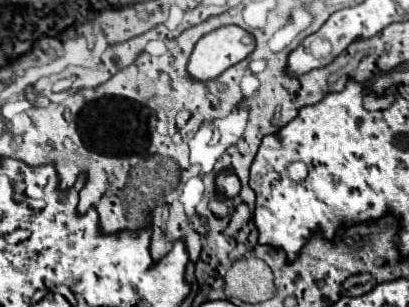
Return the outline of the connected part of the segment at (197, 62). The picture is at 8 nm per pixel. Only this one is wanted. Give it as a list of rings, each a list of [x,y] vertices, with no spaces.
[[[223,26],[205,34],[193,48],[187,74],[195,82],[217,78],[225,68],[245,60],[255,48],[253,36],[239,26]]]

